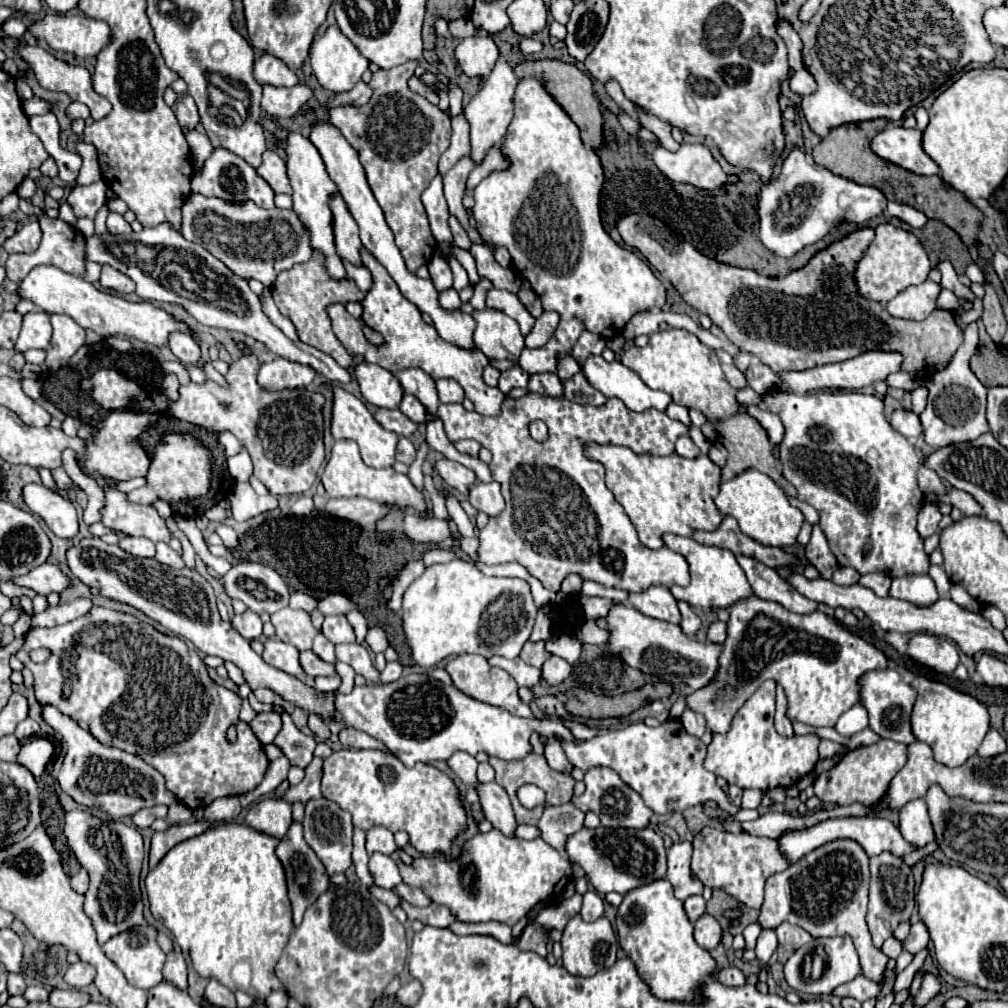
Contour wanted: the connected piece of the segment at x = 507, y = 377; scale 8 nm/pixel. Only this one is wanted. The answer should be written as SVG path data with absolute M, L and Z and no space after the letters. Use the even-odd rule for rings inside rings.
M518 365L512 367L512 369L508 369L508 371L502 371L500 381L498 381L498 389L502 393L508 393L514 387L526 387L526 385L528 385L528 373L520 371Z

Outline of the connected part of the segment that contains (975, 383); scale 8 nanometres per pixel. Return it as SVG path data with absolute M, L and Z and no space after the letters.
M976 321L966 325L964 329L964 345L956 351L952 361L944 371L936 371L924 379L924 387L928 387L928 405L920 413L920 421L924 427L926 443L934 449L942 449L954 443L974 441L988 431L986 421L986 387L976 379L968 361L978 349L978 325Z

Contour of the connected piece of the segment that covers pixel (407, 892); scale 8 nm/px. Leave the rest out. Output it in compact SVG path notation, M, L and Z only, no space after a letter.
M406 883L396 885L394 891L396 891L404 901L408 901L408 903L414 905L414 907L428 907L428 905L430 905L430 899L424 895L424 891L420 891L420 889L416 889L416 887L410 887L410 885L406 885Z

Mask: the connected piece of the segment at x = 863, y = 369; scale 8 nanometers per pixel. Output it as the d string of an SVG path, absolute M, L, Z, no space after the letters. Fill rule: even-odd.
M868 351L862 353L854 359L842 361L842 363L830 363L830 365L820 365L820 367L812 367L806 371L782 371L778 373L782 381L786 381L786 385L790 387L792 393L808 393L808 391L820 391L820 389L862 389L866 385L874 385L876 381L884 381L890 373L900 371L900 363L902 363L902 355L898 353L884 353L884 351Z

